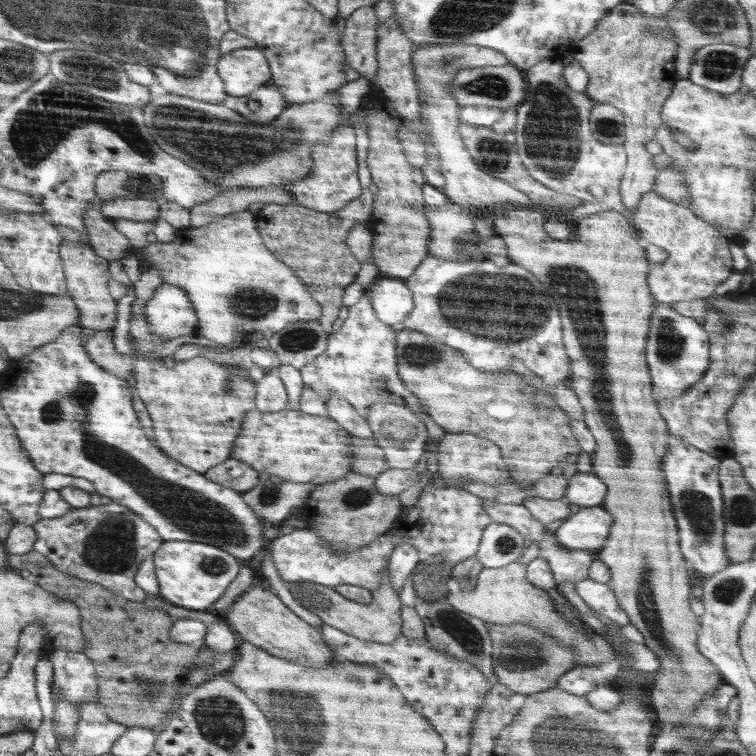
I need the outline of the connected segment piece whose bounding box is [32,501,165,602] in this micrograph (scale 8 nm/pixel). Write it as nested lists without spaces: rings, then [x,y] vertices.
[[[112,501],[84,509],[71,508],[58,518],[40,519],[32,528],[37,536],[33,550],[48,558],[58,571],[80,581],[101,584],[130,601],[142,602],[148,595],[135,583],[135,576],[142,562],[153,556],[165,540],[127,506]]]

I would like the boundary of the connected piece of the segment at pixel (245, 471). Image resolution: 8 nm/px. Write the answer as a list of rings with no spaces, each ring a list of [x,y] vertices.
[[[228,458],[207,470],[203,475],[220,486],[231,488],[236,492],[244,493],[254,488],[261,478],[261,474],[249,464],[235,458]]]

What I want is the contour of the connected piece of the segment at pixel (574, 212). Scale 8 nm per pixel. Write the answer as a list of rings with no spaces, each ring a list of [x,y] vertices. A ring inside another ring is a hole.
[[[545,58],[523,73],[527,90],[525,100],[515,108],[518,114],[513,130],[516,152],[532,178],[549,189],[578,197],[583,202],[580,206],[558,208],[557,214],[569,221],[572,218],[575,224],[588,215],[616,210],[630,220],[618,192],[626,154],[622,146],[604,144],[592,136],[589,116],[594,100],[586,92],[576,92],[568,87],[561,61]]]

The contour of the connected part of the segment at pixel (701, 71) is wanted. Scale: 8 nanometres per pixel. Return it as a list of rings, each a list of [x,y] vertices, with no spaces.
[[[712,43],[703,46],[693,54],[687,79],[716,93],[740,92],[741,74],[751,55],[746,47],[730,43]]]

